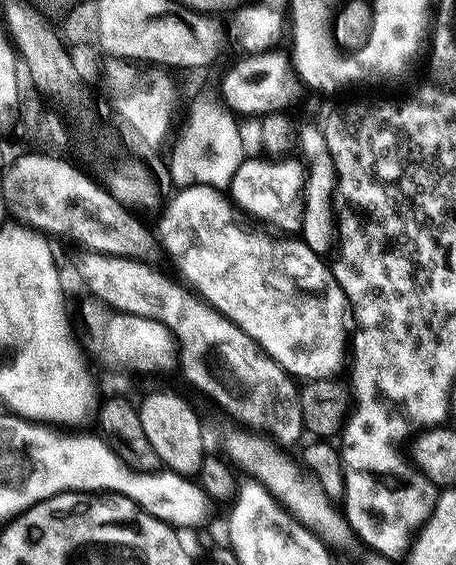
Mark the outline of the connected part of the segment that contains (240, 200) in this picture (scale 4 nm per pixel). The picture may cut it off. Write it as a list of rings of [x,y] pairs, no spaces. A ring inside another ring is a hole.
[[[245,159],[238,167],[230,186],[230,197],[241,210],[245,209],[252,217],[260,221],[269,221],[280,229],[294,235],[300,233],[302,220],[302,194],[306,180],[303,164],[290,159],[265,159],[252,161]]]

